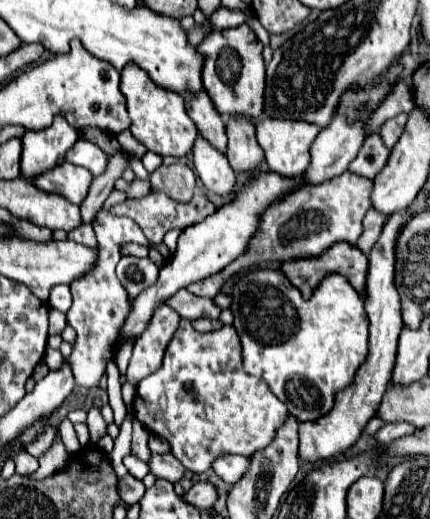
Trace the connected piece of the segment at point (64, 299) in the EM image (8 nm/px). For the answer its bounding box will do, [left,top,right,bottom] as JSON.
[49,285,72,313]

